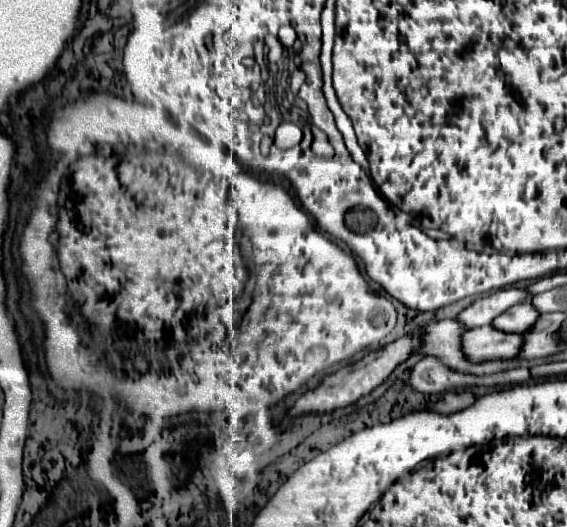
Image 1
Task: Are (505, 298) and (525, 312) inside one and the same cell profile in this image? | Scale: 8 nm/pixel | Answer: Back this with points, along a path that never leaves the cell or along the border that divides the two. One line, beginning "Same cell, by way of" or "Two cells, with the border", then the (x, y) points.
Two cells, with the border (492, 324), (492, 321), (494, 321), (494, 319), (496, 319), (498, 315), (505, 313), (514, 305), (519, 305), (520, 303), (531, 301)

